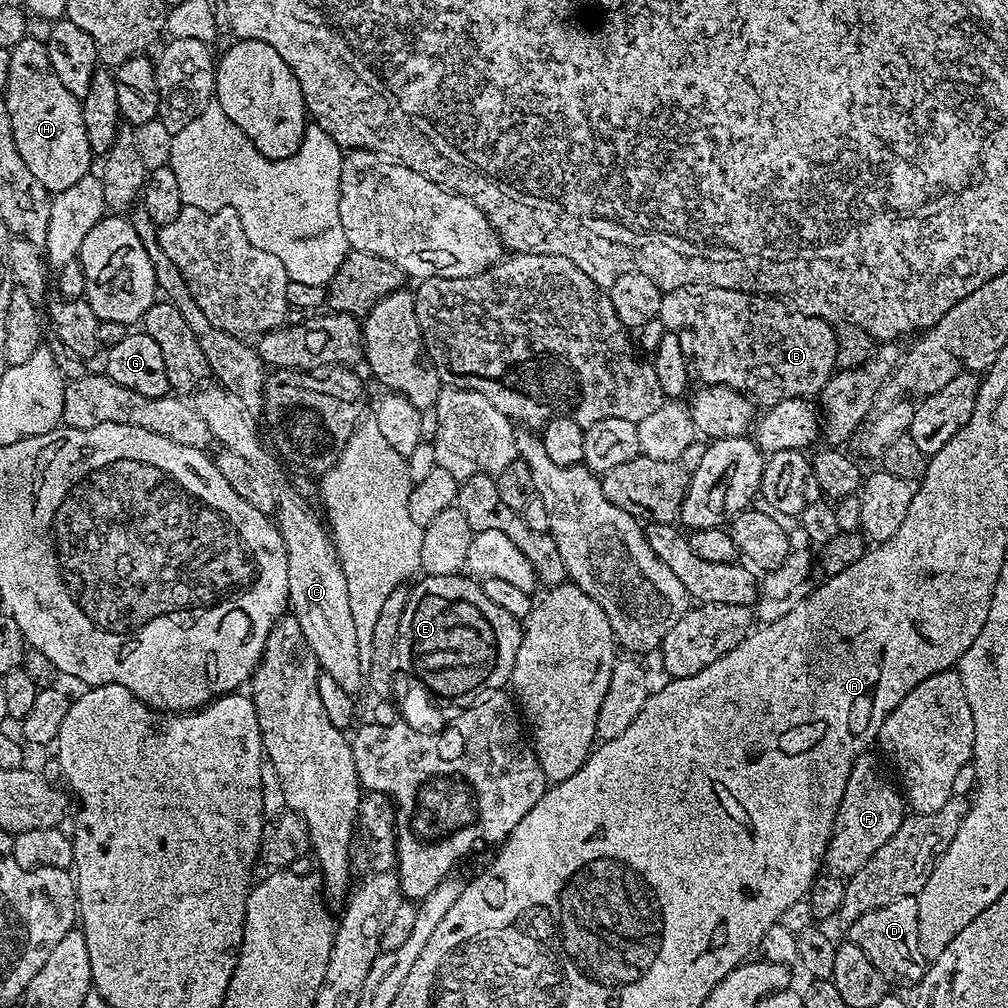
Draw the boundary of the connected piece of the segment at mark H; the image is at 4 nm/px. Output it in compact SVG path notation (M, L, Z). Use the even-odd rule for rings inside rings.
M29 34L22 42L18 42L10 49L10 82L6 99L8 101L8 113L12 116L12 129L14 130L14 142L18 146L18 154L22 154L22 162L30 166L30 174L42 182L49 193L55 194L73 186L80 178L89 175L88 168L94 163L92 147L86 138L86 126L84 125L84 110L81 101L62 82L58 82L58 74L50 66L48 46L43 39L35 40L35 35Z

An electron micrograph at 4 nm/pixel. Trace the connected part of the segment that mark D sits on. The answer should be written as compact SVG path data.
M916 897L898 898L870 914L862 914L855 922L847 925L847 939L855 943L870 958L878 973L882 974L889 985L901 984L911 989L924 977L926 961L922 945L918 942L918 902Z

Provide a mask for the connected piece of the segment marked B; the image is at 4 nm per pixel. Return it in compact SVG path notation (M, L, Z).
M695 282L669 289L661 298L658 319L665 329L683 330L682 328L688 327L692 331L692 340L696 343L694 368L695 371L696 368L700 371L704 384L721 384L753 398L761 396L764 402L775 402L795 396L815 397L837 371L836 330L829 321L820 316L808 316L804 312L793 310L783 299L772 294L709 288Z

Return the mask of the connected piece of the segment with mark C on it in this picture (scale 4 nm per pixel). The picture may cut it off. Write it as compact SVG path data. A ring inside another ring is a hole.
M295 490L281 491L274 519L288 546L290 612L302 626L306 642L314 650L321 669L328 672L342 690L359 693L366 680L362 662L358 662L358 633L350 612L350 594L346 590L346 574L325 521L316 517L309 501Z

